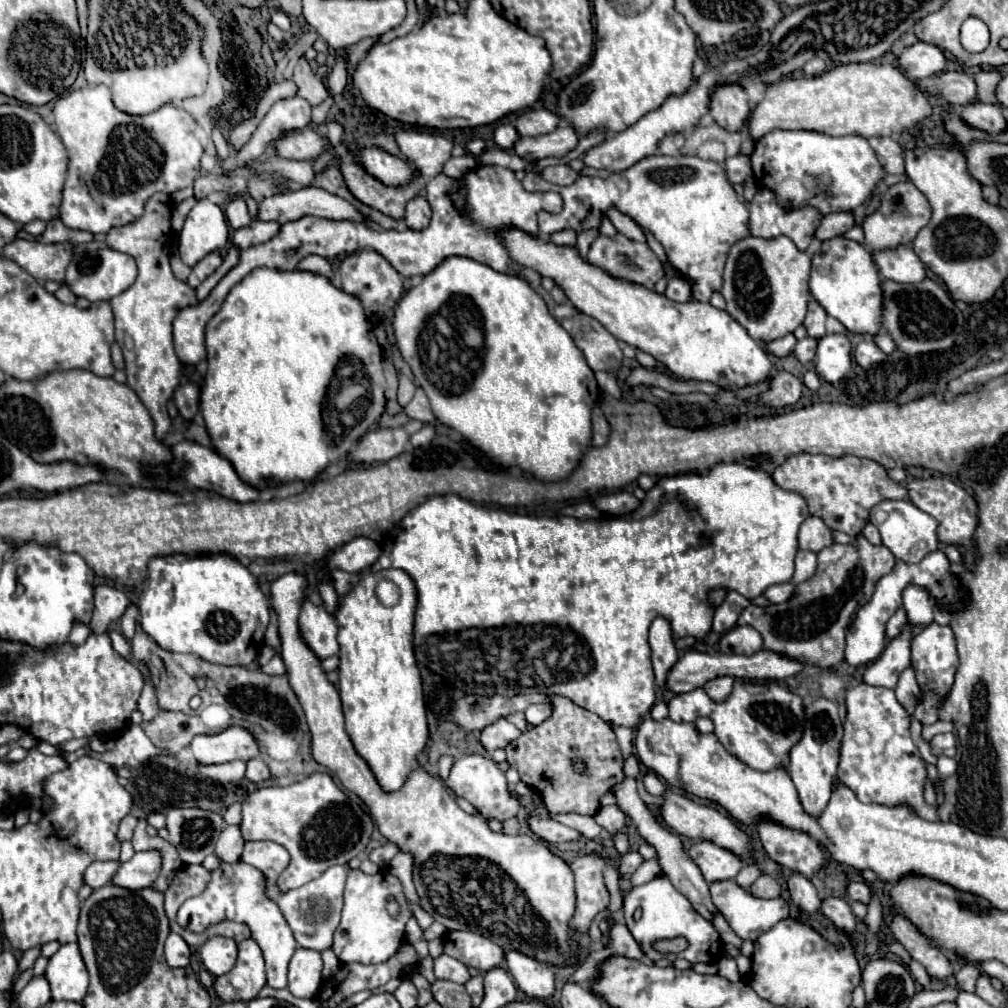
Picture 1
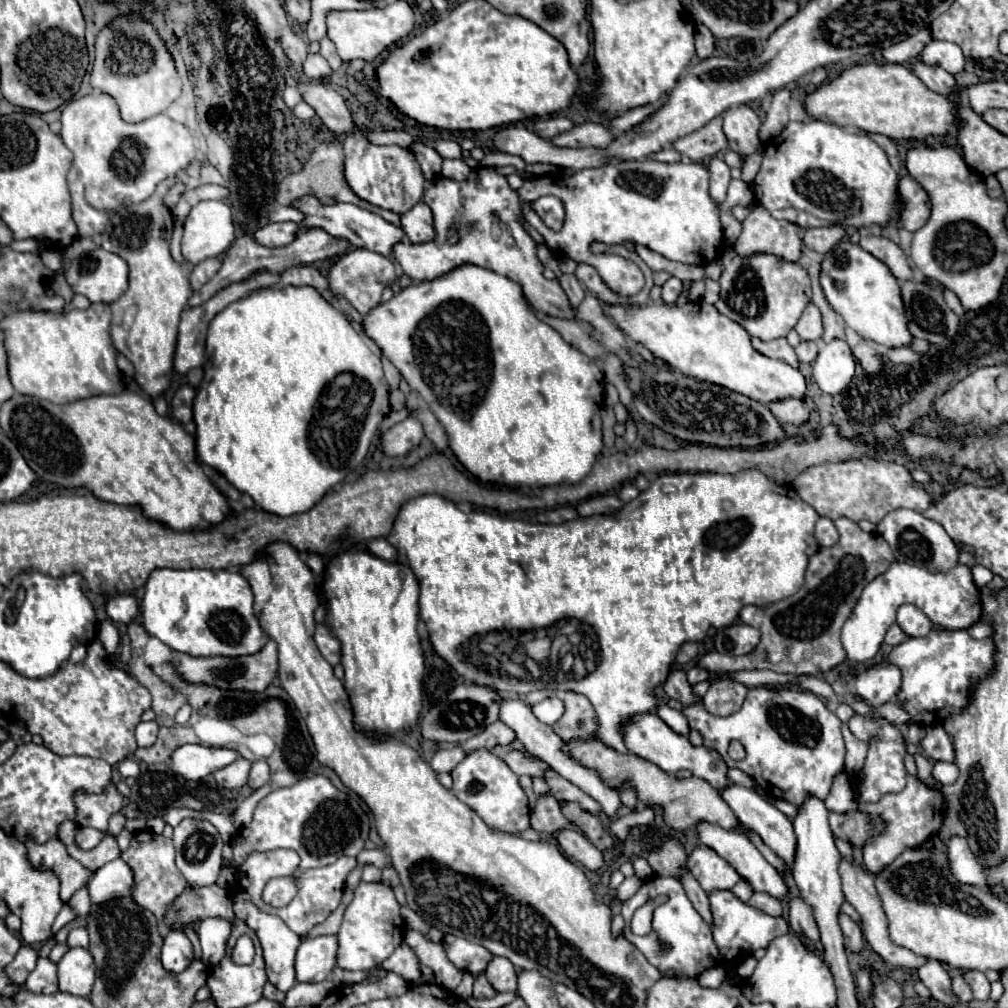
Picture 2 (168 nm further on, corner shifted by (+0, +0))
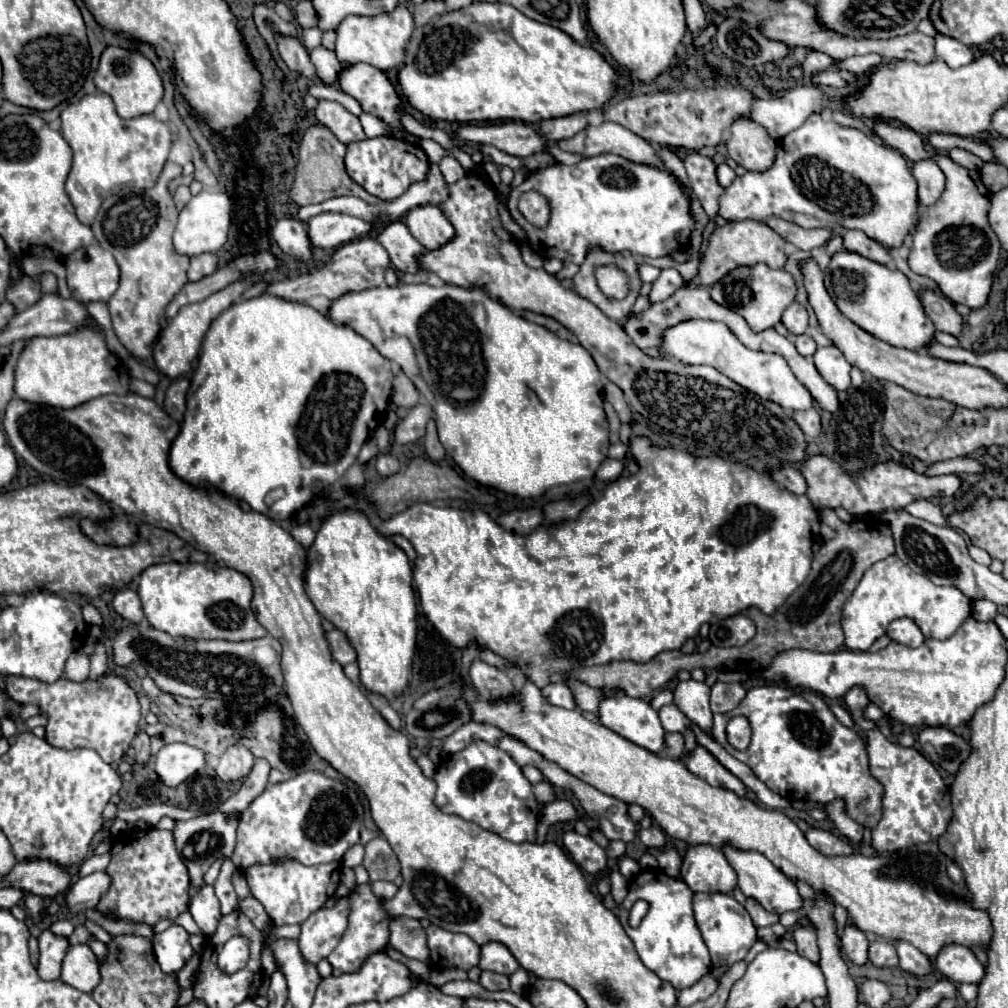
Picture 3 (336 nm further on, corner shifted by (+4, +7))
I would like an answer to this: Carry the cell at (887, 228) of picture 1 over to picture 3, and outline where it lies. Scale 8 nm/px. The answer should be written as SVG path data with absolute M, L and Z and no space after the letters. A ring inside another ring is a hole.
M934 160L912 164L912 176L918 182L918 206L926 208L938 200L944 190L944 174Z

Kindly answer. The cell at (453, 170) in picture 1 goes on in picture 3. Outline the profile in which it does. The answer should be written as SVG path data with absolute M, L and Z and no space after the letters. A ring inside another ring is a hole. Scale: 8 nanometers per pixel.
M444 156L438 162L438 166L440 166L440 172L446 178L446 182L456 182L466 174L466 170L460 166L460 162L454 156Z

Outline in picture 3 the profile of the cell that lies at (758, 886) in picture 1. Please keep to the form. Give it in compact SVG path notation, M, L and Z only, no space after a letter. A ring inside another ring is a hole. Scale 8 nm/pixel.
M746 898L744 908L748 910L748 914L752 916L752 920L754 920L754 924L756 924L758 928L762 928L762 926L770 926L770 924L776 924L776 922L780 920L780 916L778 916L776 912L766 912L766 910L764 910L754 898Z

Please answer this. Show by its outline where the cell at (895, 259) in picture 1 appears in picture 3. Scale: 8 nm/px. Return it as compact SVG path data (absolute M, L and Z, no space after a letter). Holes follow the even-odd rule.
M844 230L842 236L844 236L844 248L846 250L858 252L858 254L874 260L874 262L880 262L880 264L892 262L892 256L890 256L888 248L884 244L878 244L876 240L870 240L870 236L866 236L864 232Z

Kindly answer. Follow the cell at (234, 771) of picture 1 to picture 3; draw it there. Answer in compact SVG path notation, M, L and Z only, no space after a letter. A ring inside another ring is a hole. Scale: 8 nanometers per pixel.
M236 744L230 746L220 760L216 762L216 774L220 780L224 782L234 782L234 780L242 780L248 776L250 768L254 764L254 756L248 748Z

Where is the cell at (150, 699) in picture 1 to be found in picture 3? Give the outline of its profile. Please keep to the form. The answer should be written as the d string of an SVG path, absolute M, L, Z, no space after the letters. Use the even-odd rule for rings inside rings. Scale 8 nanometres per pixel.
M140 730L134 738L134 750L136 750L136 762L138 764L148 764L150 760L150 736L146 730Z

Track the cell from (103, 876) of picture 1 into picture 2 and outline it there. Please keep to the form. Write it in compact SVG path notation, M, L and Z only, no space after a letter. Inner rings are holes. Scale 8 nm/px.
M34 841L26 843L28 859L38 871L52 871L60 879L60 899L66 903L80 887L88 885L92 871L88 871L80 861L72 859L62 845L62 841L50 841L36 845Z

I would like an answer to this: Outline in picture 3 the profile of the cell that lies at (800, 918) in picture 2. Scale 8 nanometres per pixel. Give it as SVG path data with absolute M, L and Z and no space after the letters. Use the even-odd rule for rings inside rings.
M796 924L794 926L794 940L796 940L800 956L806 956L812 962L818 962L820 952L818 952L818 944L816 944L816 932L810 924Z

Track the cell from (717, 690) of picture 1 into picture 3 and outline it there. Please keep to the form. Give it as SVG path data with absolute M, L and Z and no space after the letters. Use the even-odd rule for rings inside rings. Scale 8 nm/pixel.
M714 682L710 690L712 712L730 712L746 696L746 688L740 682Z

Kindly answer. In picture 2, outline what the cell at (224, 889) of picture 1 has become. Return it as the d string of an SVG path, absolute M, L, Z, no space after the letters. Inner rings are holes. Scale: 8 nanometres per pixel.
M236 889L232 891L232 901L234 901L234 913L236 917L240 917L242 921L248 923L248 927L252 927L260 939L262 951L264 951L264 959L266 959L266 975L268 981L278 989L278 991L288 991L296 985L296 975L294 975L294 955L296 949L300 947L302 939L298 935L294 935L294 931L290 931L278 917L274 915L266 915L262 911L258 911L258 907L254 907L254 903L250 903L250 895L246 895L246 891Z

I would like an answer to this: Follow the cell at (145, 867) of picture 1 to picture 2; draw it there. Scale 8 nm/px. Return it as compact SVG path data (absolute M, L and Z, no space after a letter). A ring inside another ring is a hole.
M114 859L110 863L106 863L104 867L100 867L90 885L90 901L92 905L100 905L104 901L110 899L120 899L126 897L130 893L130 887L134 883L134 873L130 871L130 867L126 867L126 863L122 863L122 859Z

